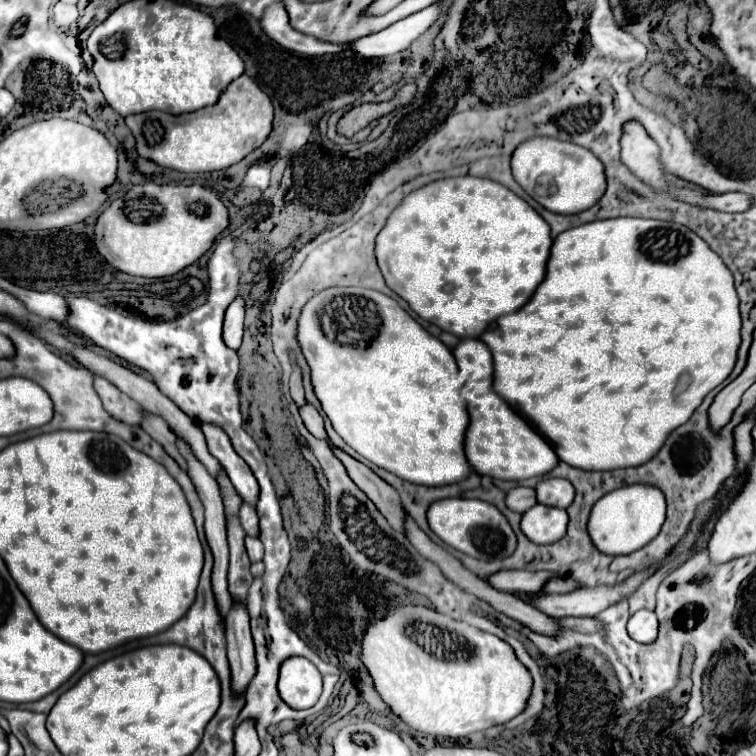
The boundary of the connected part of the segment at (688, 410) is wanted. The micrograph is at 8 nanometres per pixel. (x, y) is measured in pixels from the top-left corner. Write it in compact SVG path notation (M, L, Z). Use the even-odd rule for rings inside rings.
M611 218L587 222L561 232L551 246L547 276L535 290L533 298L521 310L501 316L497 320L497 328L483 332L481 340L493 354L495 392L537 424L537 428L559 448L555 450L559 460L583 470L615 470L639 466L653 458L653 454L663 446L665 438L675 428L685 424L695 408L703 402L703 398L731 374L737 362L737 348L741 346L741 316L731 270L695 232L677 222Z

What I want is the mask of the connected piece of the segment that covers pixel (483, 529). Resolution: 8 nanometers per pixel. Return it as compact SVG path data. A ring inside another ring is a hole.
M445 498L431 504L429 512L431 530L451 548L479 560L503 560L517 548L517 536L505 516L489 502L467 498Z

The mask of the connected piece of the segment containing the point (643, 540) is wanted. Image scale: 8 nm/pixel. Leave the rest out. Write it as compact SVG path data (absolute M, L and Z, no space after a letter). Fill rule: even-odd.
M631 484L605 494L591 510L589 534L593 544L605 554L629 554L653 540L665 522L667 500L661 488L651 484Z

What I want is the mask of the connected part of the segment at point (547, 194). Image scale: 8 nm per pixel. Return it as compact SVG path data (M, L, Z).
M531 138L517 146L511 158L511 170L517 184L543 208L555 214L577 214L593 204L605 194L607 180L601 160L583 146L571 142L561 142L555 138Z

